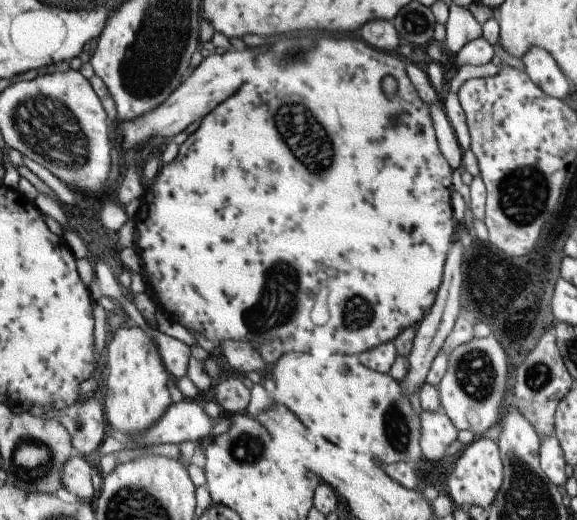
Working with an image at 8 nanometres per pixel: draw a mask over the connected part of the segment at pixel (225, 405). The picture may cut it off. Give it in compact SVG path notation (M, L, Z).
M221 377L214 382L215 389L210 391L209 398L213 399L222 409L222 413L244 413L249 403L250 391L240 379Z

